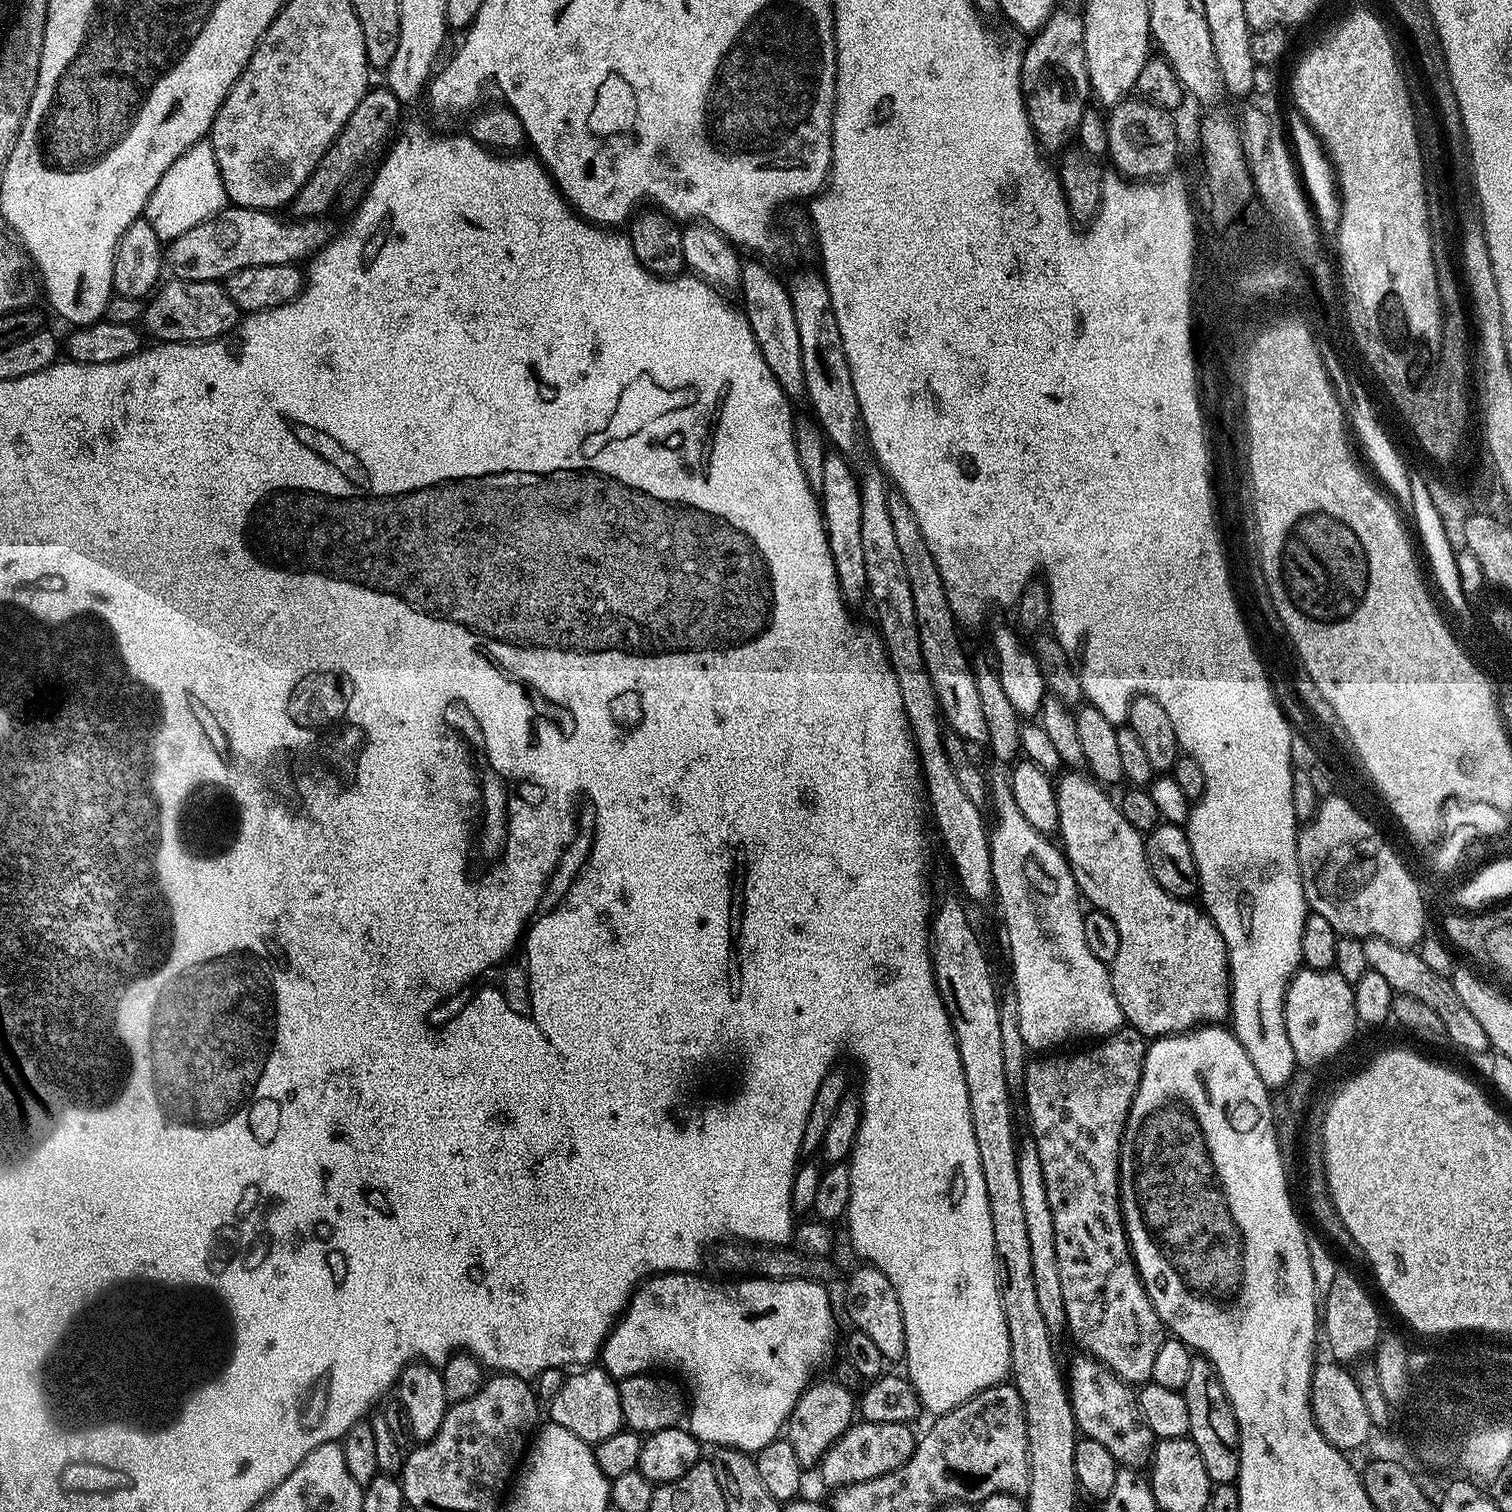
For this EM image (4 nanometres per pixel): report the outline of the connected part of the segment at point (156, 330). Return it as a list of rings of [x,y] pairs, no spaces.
[[[168,278],[143,305],[142,328],[156,342],[198,344],[201,340],[216,340],[220,336],[227,336],[235,329],[241,316],[241,311],[229,298],[223,283],[214,280]]]

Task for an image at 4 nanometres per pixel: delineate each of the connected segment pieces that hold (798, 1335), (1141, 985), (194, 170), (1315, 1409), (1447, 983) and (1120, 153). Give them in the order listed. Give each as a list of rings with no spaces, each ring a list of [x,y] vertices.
[[[661,1272],[648,1277],[632,1294],[628,1307],[612,1326],[600,1349],[599,1359],[602,1367],[609,1376],[623,1378],[626,1376],[639,1376],[649,1370],[664,1370],[669,1368],[677,1377],[684,1376],[683,1383],[692,1387],[690,1392],[690,1415],[686,1424],[693,1436],[705,1445],[722,1448],[740,1448],[743,1452],[755,1454],[761,1452],[770,1441],[781,1435],[782,1429],[788,1423],[788,1415],[794,1410],[798,1398],[804,1393],[813,1379],[812,1371],[816,1363],[828,1352],[832,1344],[832,1304],[828,1301],[828,1292],[823,1283],[814,1280],[766,1280],[763,1278],[740,1278],[737,1284],[711,1284],[703,1280],[700,1274],[687,1272]]]
[[[1068,770],[1059,779],[1055,781],[1058,822],[1060,823],[1058,837],[1060,836],[1061,841],[1059,840],[1059,843],[1062,845],[1063,854],[1068,860],[1070,870],[1076,879],[1076,887],[1080,889],[1081,897],[1087,903],[1088,900],[1092,903],[1091,907],[1095,911],[1104,912],[1114,922],[1114,926],[1118,926],[1118,938],[1120,939],[1118,958],[1114,958],[1114,962],[1110,966],[1110,975],[1112,978],[1112,989],[1118,998],[1118,1006],[1122,1010],[1125,1021],[1141,1032],[1145,1038],[1174,1036],[1178,1032],[1191,1032],[1193,1028],[1201,1026],[1223,1025],[1229,1019],[1232,1010],[1232,985],[1228,971],[1228,947],[1218,930],[1218,926],[1208,917],[1208,913],[1204,911],[1203,907],[1196,905],[1195,908],[1192,902],[1187,899],[1171,896],[1166,890],[1162,890],[1162,886],[1158,886],[1154,874],[1148,868],[1148,859],[1144,853],[1144,836],[1138,830],[1134,830],[1134,826],[1130,826],[1130,822],[1126,822],[1126,818],[1120,812],[1119,803],[1115,799],[1111,800],[1104,793],[1107,791],[1097,784],[1091,775],[1085,774],[1080,770]]]
[[[201,142],[187,148],[174,162],[174,166],[170,166],[166,174],[162,174],[154,194],[148,199],[146,218],[150,226],[154,226],[161,241],[170,242],[175,236],[186,234],[186,230],[210,219],[225,204],[224,187],[214,150],[211,143]]]
[[[1317,1363],[1312,1370],[1312,1414],[1316,1418],[1316,1429],[1341,1452],[1352,1454],[1355,1448],[1362,1447],[1371,1438],[1374,1427],[1357,1377],[1339,1363],[1327,1363]]]
[[[1377,936],[1367,937],[1364,945],[1366,946],[1368,967],[1378,970],[1378,974],[1383,974],[1386,982],[1390,982],[1390,986],[1399,995],[1418,998],[1420,1002],[1426,1002],[1426,1006],[1432,1007],[1434,1014],[1438,1014],[1438,1018],[1442,1018],[1449,1041],[1452,1039],[1458,1047],[1465,1048],[1468,1052],[1489,1051],[1490,1045],[1486,1038],[1486,1030],[1482,1030],[1482,1026],[1476,1021],[1474,1014],[1470,1014],[1470,1010],[1466,1010],[1462,998],[1458,998],[1458,993],[1454,991],[1451,979],[1442,974],[1434,974],[1434,970],[1430,970],[1430,966],[1426,966],[1426,962],[1422,962],[1419,951],[1403,948],[1394,942],[1386,942],[1386,938]]]
[[[1125,98],[1118,104],[1111,105],[1107,113],[1109,146],[1107,155],[1112,158],[1112,164],[1119,175],[1133,182],[1152,182],[1164,178],[1176,164],[1176,120],[1167,108],[1160,108],[1143,98]]]

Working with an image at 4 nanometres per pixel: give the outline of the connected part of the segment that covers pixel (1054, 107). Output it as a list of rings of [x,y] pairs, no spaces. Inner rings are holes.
[[[1053,11],[1043,28],[1029,40],[1032,41],[1028,48],[1026,44],[1020,57],[1020,85],[1024,105],[1036,143],[1045,153],[1059,153],[1069,143],[1067,140],[1073,139],[1092,96],[1092,83],[1086,66],[1083,15]]]

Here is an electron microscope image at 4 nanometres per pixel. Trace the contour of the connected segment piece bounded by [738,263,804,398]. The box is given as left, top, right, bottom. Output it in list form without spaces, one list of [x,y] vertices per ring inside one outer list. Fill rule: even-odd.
[[[745,263],[740,269],[740,287],[738,295],[744,299],[742,311],[748,320],[750,330],[770,366],[770,374],[784,391],[785,397],[804,396],[804,375],[802,374],[802,345],[798,342],[798,325],[794,322],[794,306],[790,302],[785,281],[779,280],[763,263]],[[761,264],[761,265],[760,265]]]

